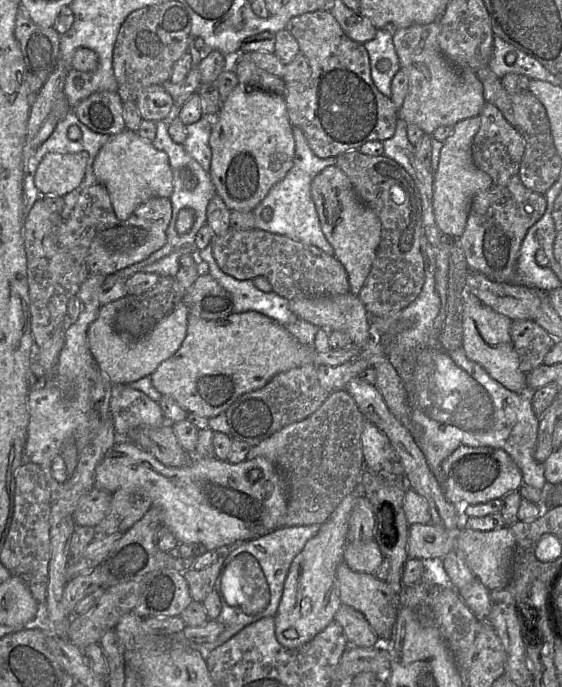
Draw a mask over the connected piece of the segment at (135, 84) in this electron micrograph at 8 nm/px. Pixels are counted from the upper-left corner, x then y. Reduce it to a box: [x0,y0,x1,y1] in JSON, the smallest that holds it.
[113,1,190,103]

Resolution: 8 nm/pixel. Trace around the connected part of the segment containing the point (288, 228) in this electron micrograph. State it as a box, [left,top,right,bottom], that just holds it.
[253,126,337,256]

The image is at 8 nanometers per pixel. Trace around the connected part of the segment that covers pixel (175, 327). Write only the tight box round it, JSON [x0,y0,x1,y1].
[87,297,188,384]

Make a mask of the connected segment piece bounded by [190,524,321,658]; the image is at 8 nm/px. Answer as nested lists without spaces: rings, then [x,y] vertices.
[[[320,524],[279,527],[268,534],[253,538],[231,547],[225,554],[224,562],[219,576],[214,584],[214,590],[218,593],[222,604],[221,612],[215,621],[224,626],[224,631],[213,642],[202,644],[191,643],[191,647],[200,652],[206,658],[208,654],[224,644],[232,636],[237,634],[247,625],[265,617],[275,617],[283,594],[284,582],[289,571],[289,567],[294,557],[301,552],[306,542],[314,537],[320,529]]]

